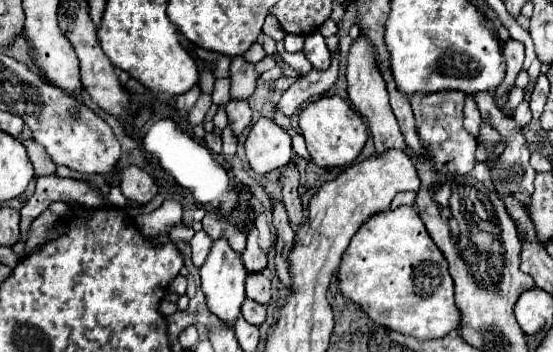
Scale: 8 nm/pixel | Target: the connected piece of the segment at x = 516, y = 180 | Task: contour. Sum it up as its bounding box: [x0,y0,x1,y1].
[473,93,535,205]

